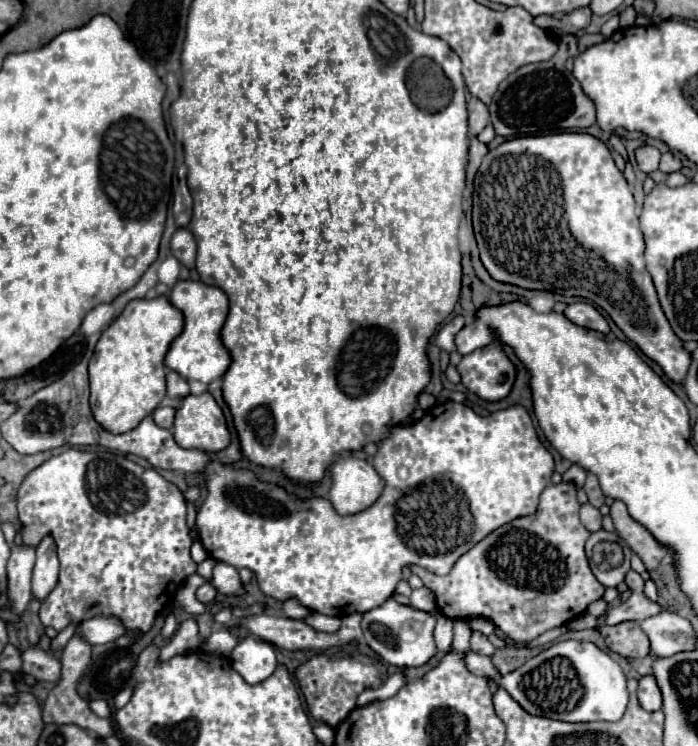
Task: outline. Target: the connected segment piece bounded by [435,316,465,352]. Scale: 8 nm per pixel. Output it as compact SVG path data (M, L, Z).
M453 316L437 334L435 338L435 344L445 350L445 352L453 352L455 350L455 336L457 332L465 326L465 318L463 316Z

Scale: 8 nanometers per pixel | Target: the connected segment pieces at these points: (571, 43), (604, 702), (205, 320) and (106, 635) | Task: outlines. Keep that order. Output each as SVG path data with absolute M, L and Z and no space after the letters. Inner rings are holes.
M565 36L559 42L559 52L551 60L527 64L499 84L493 102L489 104L491 122L499 136L543 136L571 128L589 128L595 124L593 100L581 90L577 78L565 68L571 54L577 54L577 40L575 36Z
M567 640L553 644L553 648L531 658L507 676L501 676L493 668L489 656L481 656L471 650L465 654L465 666L477 676L489 676L493 680L497 678L499 686L535 716L547 716L563 722L617 722L627 706L627 678L621 666L591 642Z
M179 280L169 294L173 306L177 306L185 316L183 332L171 342L165 356L165 366L187 380L199 380L211 384L217 378L223 378L231 366L231 354L221 342L221 328L229 312L229 300L221 288L207 286L203 282Z
M95 616L79 624L79 630L91 644L107 644L115 642L119 636L127 634L125 624L117 616Z

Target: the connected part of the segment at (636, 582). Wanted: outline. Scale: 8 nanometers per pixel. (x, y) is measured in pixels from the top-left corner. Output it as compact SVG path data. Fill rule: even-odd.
M629 570L625 574L625 582L629 584L631 596L623 604L619 604L619 606L615 606L615 608L605 612L605 622L603 624L607 624L607 626L619 624L619 622L627 622L627 620L639 622L639 620L645 620L647 616L653 616L655 612L663 610L657 602L651 602L643 594L643 578L637 572Z

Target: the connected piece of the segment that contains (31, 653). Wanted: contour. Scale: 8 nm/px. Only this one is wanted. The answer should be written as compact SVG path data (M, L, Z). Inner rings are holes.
M29 646L25 652L21 652L23 660L23 672L45 682L59 682L61 680L61 662L55 658L55 654L45 652L37 646Z

